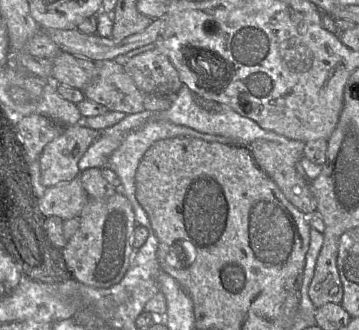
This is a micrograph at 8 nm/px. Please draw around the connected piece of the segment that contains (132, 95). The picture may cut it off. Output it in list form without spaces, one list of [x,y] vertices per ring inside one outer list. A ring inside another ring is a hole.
[[[116,60],[95,62],[94,75],[82,92],[85,99],[104,106],[108,112],[131,115],[144,111],[144,95]]]

